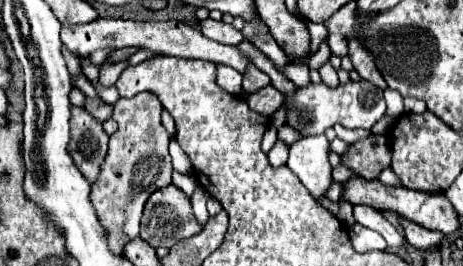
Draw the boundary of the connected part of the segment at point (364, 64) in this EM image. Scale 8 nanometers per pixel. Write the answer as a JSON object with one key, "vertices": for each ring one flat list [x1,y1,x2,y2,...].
{"vertices":[[348,38,348,56,354,64,354,70,360,74,360,78,376,84,378,88,386,88,386,82,382,78,382,74,378,72,372,54,366,50,366,46,362,44,362,40,358,38]]}

